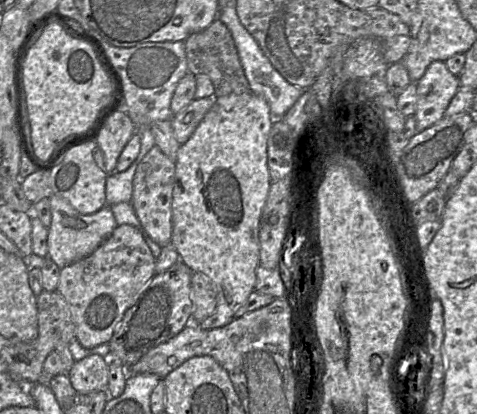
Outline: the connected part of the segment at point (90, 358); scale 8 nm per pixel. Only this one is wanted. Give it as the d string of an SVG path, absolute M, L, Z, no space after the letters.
M91 354L75 361L67 374L78 394L107 390L108 358L101 354Z

